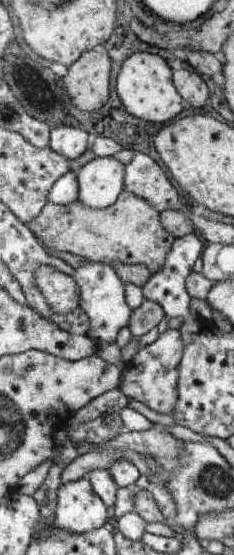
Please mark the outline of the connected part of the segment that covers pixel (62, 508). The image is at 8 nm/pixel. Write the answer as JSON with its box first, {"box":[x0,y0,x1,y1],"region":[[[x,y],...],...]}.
{"box":[47,477,108,534],"region":[[[87,477],[59,486],[54,520],[47,526],[84,534],[104,526],[108,508]]]}

